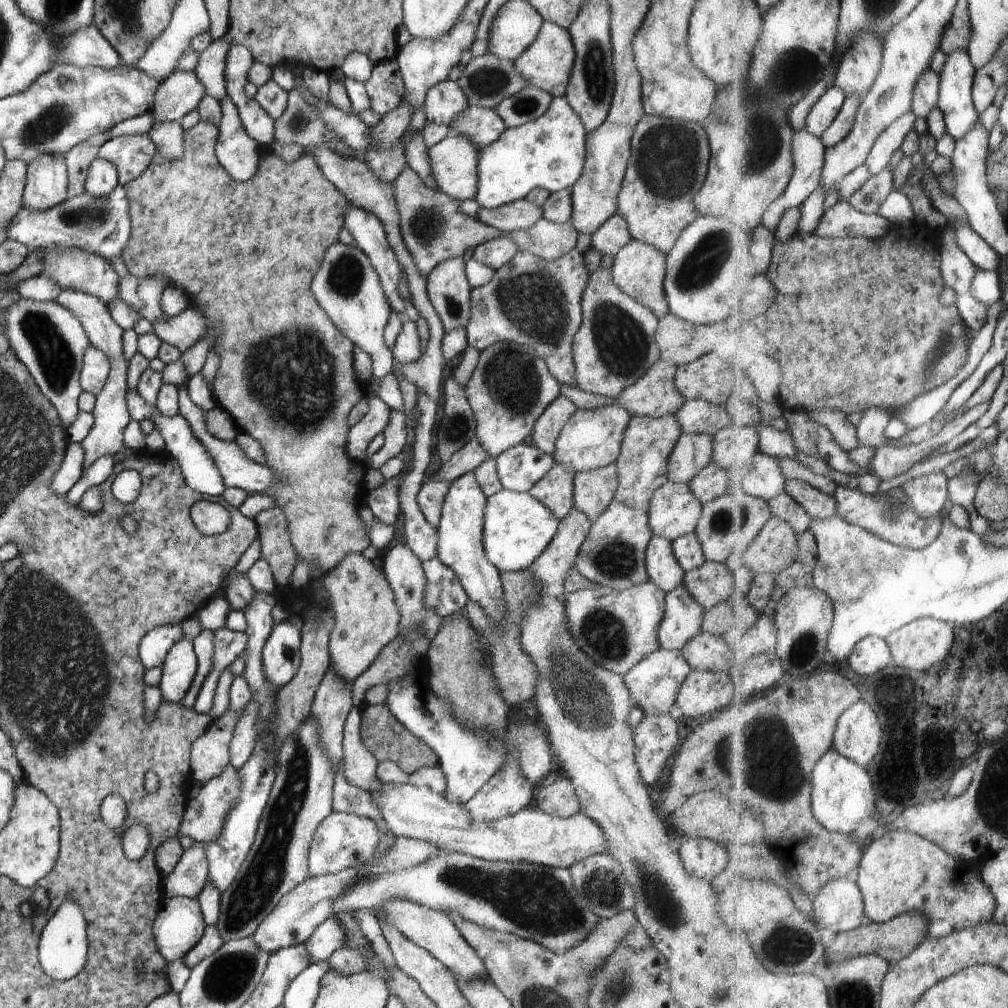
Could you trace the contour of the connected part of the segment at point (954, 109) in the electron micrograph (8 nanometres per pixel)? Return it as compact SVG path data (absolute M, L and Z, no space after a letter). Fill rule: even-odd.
M964 47L954 49L951 53L947 53L946 56L945 65L940 72L942 84L939 107L944 111L948 132L958 140L966 136L982 116L976 108L973 93L978 68L972 60L970 51Z

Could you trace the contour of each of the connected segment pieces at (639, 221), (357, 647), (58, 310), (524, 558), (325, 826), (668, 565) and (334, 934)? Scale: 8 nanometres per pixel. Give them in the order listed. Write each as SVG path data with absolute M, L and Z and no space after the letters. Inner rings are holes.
M645 114L640 119L631 138L631 157L617 196L617 212L626 221L632 239L653 246L665 255L674 248L680 233L698 218L693 200L705 182L710 155L709 138L703 125L660 115Z
M352 553L342 558L339 565L335 566L325 577L322 577L319 582L314 583L314 596L318 597L329 605L329 609L333 612L335 620L333 631L330 633L329 668L348 685L360 676L369 666L372 661L380 654L381 648L387 645L392 639L397 637L399 628L399 612L397 611L393 593L390 585L385 579L383 570L379 571L374 566L374 561L367 559L360 553Z
M20 298L5 308L3 325L9 348L28 368L34 382L56 408L66 427L79 413L82 357L89 345L83 324L70 309L55 300L40 302Z
M502 489L487 497L483 516L482 544L485 557L500 573L527 568L542 554L556 534L559 520L547 506L528 493Z
M333 810L313 834L308 855L310 877L334 874L366 862L375 855L381 840L378 825L371 818Z
M652 537L645 552L648 581L669 593L683 584L685 571L673 555L673 543L662 537Z
M334 916L328 917L305 942L309 964L326 961L335 950L342 947L345 939L343 934L337 919Z

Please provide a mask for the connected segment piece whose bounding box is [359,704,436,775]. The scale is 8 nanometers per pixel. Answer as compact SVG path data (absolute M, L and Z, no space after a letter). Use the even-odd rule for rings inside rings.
M363 704L361 715L360 740L372 752L379 764L382 761L392 761L407 775L415 773L421 767L436 766L434 751L421 738L412 734L402 723L399 723L386 704L375 706Z

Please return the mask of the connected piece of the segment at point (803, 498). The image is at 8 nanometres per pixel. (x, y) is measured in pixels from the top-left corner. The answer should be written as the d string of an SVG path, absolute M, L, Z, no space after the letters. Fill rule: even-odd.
M787 478L787 492L802 506L806 507L812 517L835 517L838 501L836 497L822 492L819 488L803 480Z

